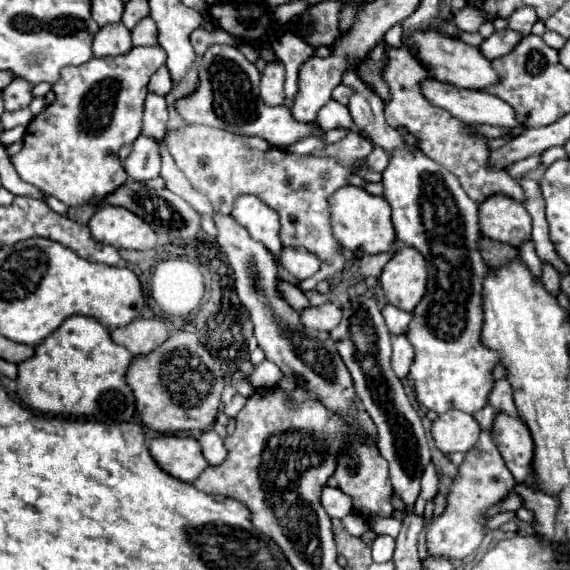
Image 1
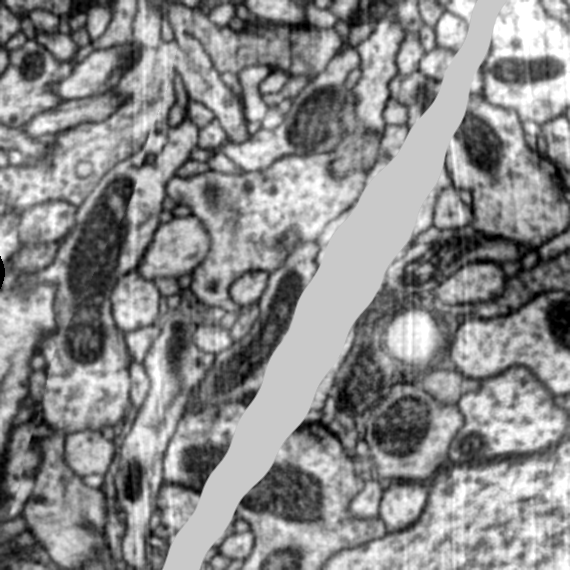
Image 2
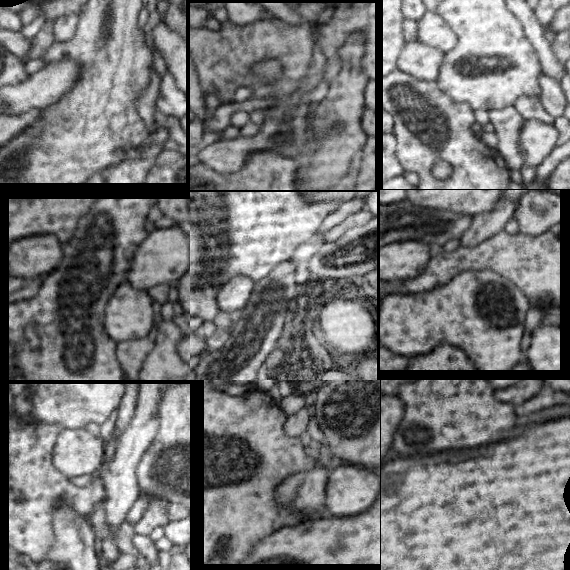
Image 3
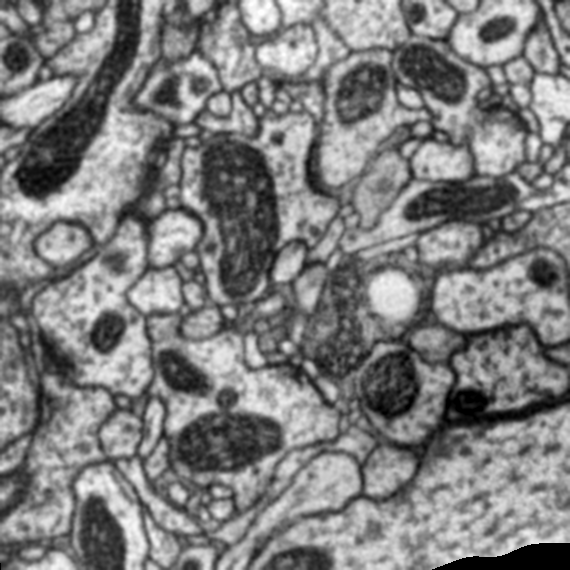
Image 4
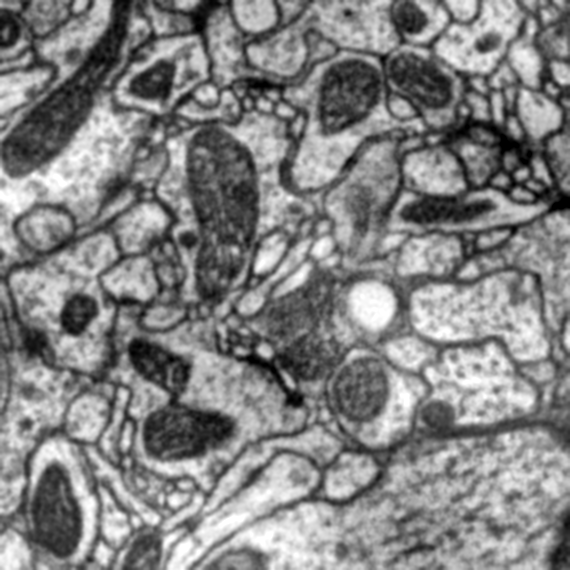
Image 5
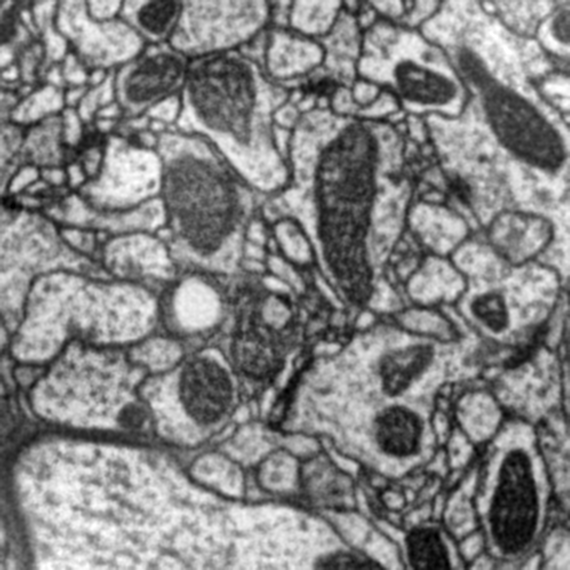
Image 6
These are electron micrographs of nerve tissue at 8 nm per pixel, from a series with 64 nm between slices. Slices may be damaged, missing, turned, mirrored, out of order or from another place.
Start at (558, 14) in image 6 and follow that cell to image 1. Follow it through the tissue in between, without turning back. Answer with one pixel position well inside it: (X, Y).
(531, 79)

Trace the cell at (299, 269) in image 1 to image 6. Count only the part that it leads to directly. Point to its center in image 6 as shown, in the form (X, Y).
(295, 246)

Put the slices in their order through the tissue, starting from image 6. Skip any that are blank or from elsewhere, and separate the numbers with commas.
6, 5, 4, 3, 2, 1

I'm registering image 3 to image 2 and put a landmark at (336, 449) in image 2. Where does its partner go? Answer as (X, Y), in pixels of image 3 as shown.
(282, 425)

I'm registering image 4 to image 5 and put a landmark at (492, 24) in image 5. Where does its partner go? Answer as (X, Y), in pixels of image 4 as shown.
(498, 11)

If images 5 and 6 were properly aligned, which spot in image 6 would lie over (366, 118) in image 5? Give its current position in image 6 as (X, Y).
(203, 118)

